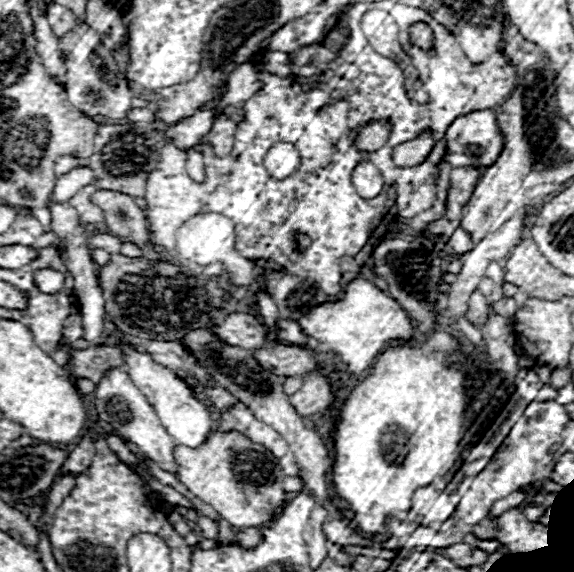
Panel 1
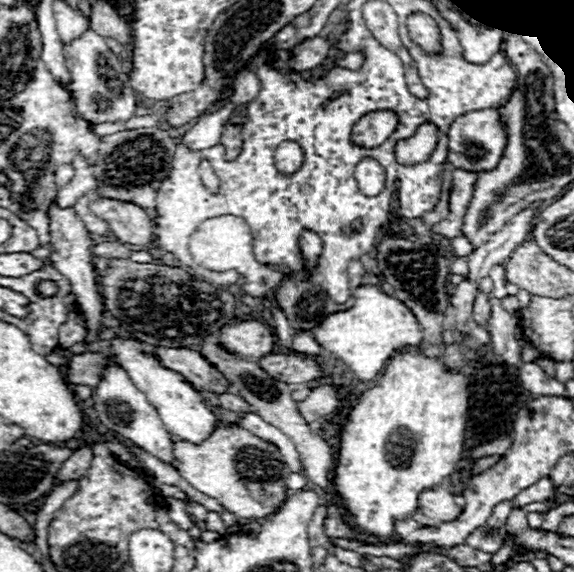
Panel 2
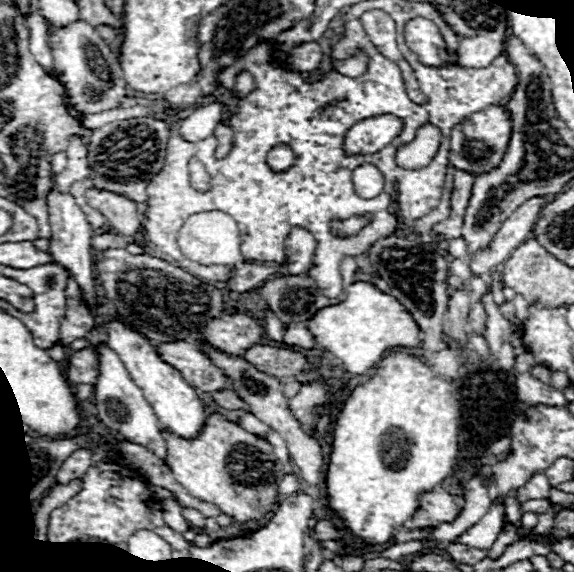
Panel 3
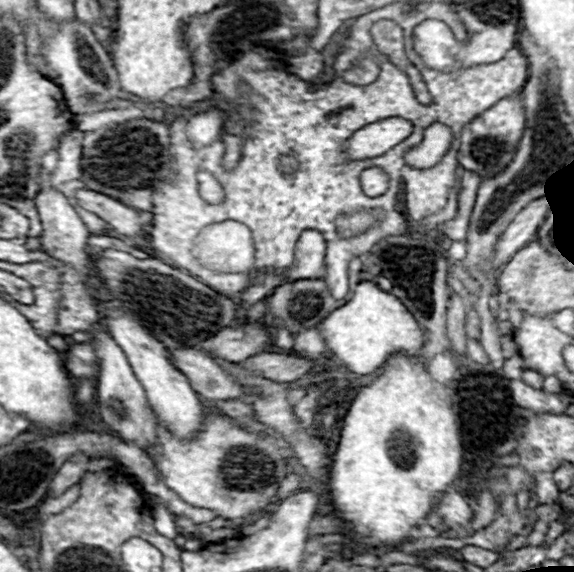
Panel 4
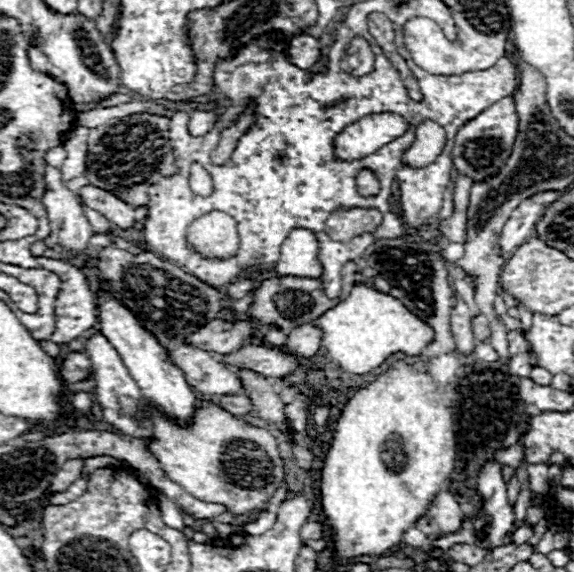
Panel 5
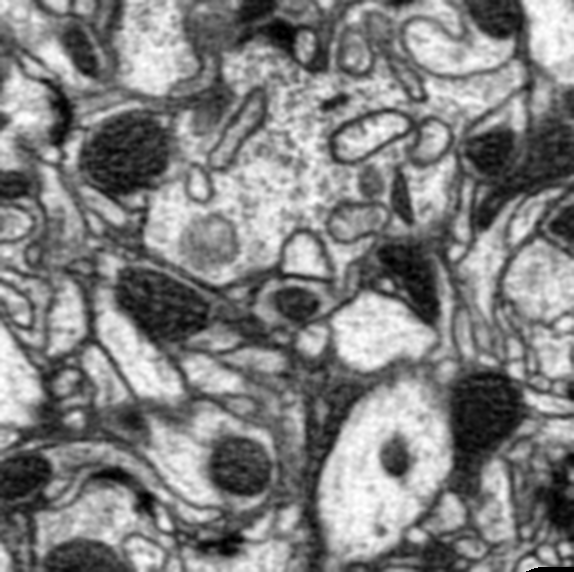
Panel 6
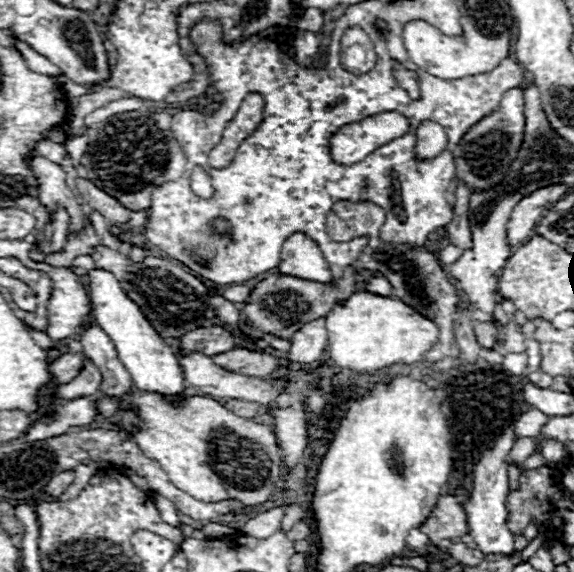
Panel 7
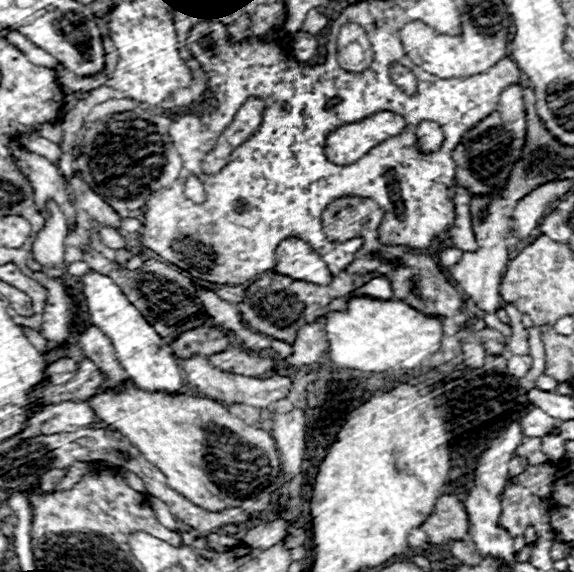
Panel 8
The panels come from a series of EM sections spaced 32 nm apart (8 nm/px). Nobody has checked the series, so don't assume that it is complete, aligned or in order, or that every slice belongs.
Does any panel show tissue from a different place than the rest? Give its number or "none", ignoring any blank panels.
none

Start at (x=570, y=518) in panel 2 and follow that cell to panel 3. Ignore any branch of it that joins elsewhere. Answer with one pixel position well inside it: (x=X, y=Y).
(x=567, y=520)

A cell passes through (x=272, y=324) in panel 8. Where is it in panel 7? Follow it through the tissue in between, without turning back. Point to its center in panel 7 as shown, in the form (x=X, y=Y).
(x=281, y=305)

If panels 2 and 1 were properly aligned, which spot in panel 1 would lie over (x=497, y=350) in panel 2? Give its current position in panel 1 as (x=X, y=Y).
(x=492, y=356)

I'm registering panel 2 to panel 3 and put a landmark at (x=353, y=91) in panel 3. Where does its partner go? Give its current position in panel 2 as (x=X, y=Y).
(x=355, y=83)

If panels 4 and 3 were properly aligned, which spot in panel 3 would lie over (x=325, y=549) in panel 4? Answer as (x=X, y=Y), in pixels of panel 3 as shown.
(x=319, y=555)

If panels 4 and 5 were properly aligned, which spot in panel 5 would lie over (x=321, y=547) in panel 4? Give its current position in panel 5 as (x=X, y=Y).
(x=315, y=553)

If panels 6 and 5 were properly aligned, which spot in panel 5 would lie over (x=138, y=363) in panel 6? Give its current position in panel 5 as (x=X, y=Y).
(x=140, y=355)

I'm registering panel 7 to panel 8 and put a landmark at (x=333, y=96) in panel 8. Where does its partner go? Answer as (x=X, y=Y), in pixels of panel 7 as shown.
(x=336, y=96)

